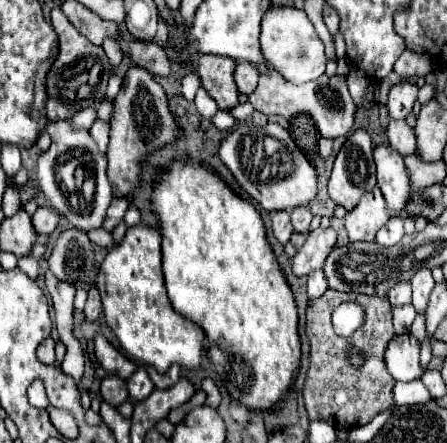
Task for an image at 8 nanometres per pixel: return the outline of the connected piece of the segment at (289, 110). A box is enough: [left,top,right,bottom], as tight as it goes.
[248,69,348,139]

